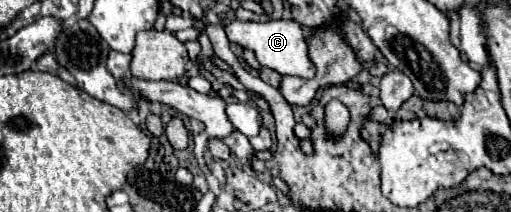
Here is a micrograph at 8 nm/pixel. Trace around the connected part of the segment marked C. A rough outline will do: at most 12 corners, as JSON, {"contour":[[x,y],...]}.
{"contour":[[230,21],[230,41],[260,65],[312,79],[300,23]]}

